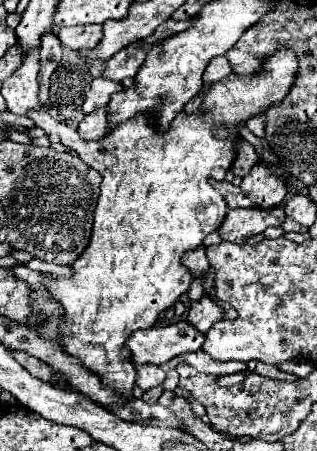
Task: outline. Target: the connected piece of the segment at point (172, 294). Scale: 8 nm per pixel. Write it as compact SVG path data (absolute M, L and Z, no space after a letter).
M280 48L276 54L264 60L262 72L250 78L230 74L224 80L216 82L214 88L202 98L202 106L192 114L180 112L166 134L158 134L152 128L148 116L138 114L132 120L118 124L102 140L86 142L78 136L74 128L56 122L48 116L48 112L28 112L28 118L32 118L36 126L40 126L46 134L58 134L64 146L76 150L78 156L94 170L98 170L104 178L100 184L98 206L94 210L90 244L88 248L84 248L78 260L70 264L72 276L42 274L42 280L48 286L52 298L64 310L64 324L58 332L56 342L60 342L60 346L64 346L68 354L80 358L80 364L88 366L88 370L92 370L100 378L100 382L104 382L104 386L112 386L120 394L122 402L128 402L128 398L132 398L136 382L136 366L130 360L130 350L126 350L126 340L136 330L152 328L158 316L168 310L184 292L188 292L192 284L192 274L188 268L184 268L182 254L186 254L188 250L196 250L196 246L202 246L204 238L220 228L228 212L224 198L208 184L208 178L214 176L216 180L224 180L226 170L234 160L234 144L230 140L216 140L210 130L216 126L224 126L238 134L240 122L248 120L258 112L264 112L270 104L280 102L290 92L294 76L296 54L290 48Z

